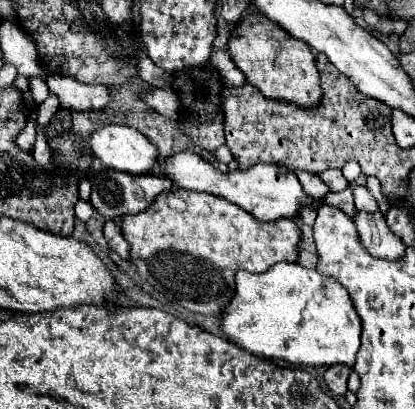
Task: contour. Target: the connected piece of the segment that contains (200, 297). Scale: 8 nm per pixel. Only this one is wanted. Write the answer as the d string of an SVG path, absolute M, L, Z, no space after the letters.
M171 189L155 197L155 201L137 215L121 215L121 231L131 247L129 261L137 267L137 275L149 281L159 293L165 291L167 299L173 299L191 313L219 315L219 311L233 297L233 277L239 269L249 273L263 273L275 263L297 259L299 229L291 219L257 221L241 207L213 195L189 193L185 189Z

